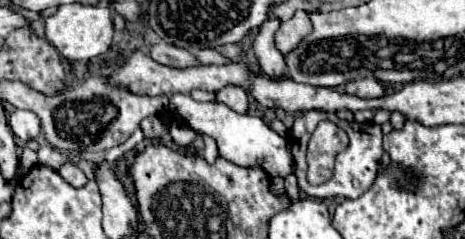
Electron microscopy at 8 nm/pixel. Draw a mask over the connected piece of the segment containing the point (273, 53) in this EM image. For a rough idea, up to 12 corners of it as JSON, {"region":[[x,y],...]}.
{"region":[[280,19],[262,23],[256,59],[268,77],[282,77],[284,55],[274,45]]}

